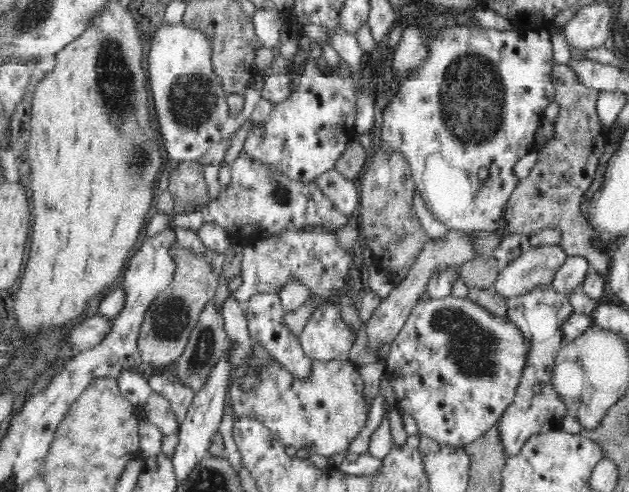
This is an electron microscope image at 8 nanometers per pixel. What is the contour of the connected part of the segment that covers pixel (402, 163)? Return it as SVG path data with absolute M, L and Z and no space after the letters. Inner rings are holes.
M380 149L362 177L360 193L361 221L365 243L372 254L379 259L380 267L390 275L395 286L403 280L417 254L428 241L425 229L414 211L412 201L416 184L408 159L395 149Z

